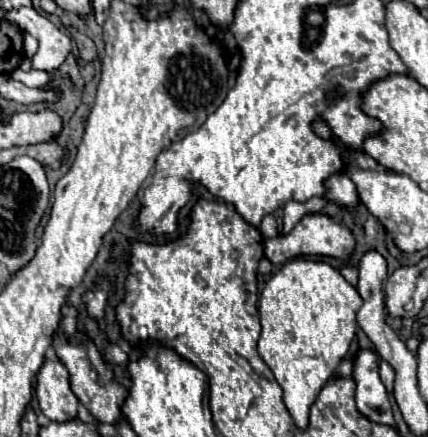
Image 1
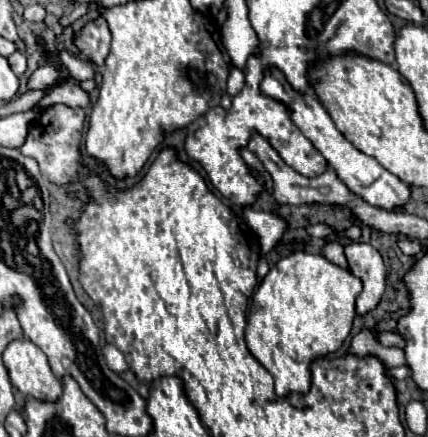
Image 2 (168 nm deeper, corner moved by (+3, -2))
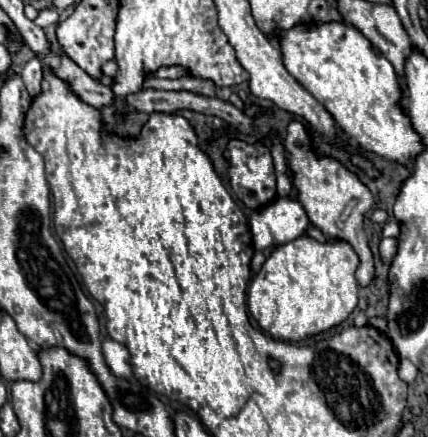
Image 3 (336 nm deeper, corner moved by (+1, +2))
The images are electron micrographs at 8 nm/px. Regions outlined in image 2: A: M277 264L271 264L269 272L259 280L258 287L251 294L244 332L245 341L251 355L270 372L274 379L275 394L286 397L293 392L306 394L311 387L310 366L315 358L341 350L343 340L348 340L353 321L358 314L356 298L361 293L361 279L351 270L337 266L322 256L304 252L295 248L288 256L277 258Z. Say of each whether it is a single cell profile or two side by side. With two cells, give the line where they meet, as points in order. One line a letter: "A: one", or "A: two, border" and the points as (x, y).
A: one

